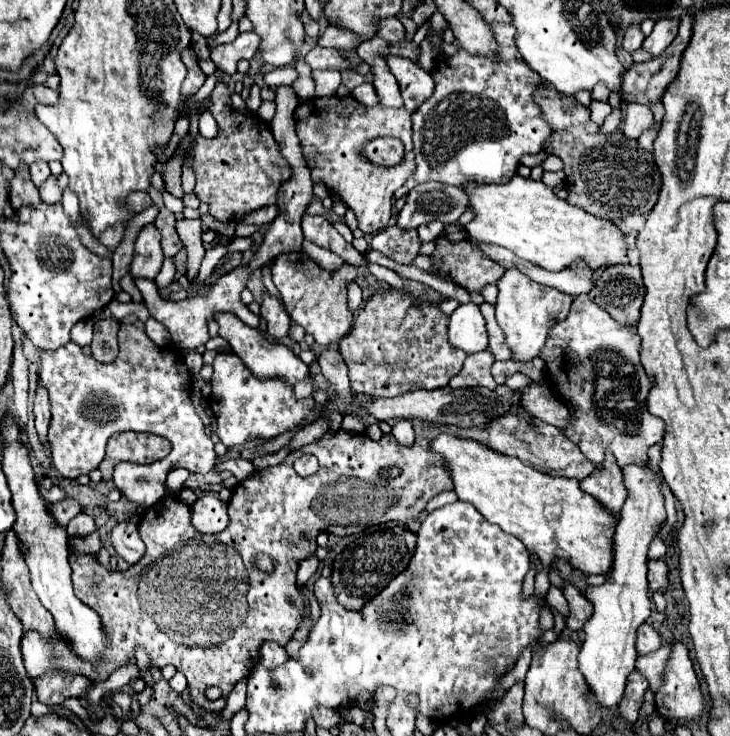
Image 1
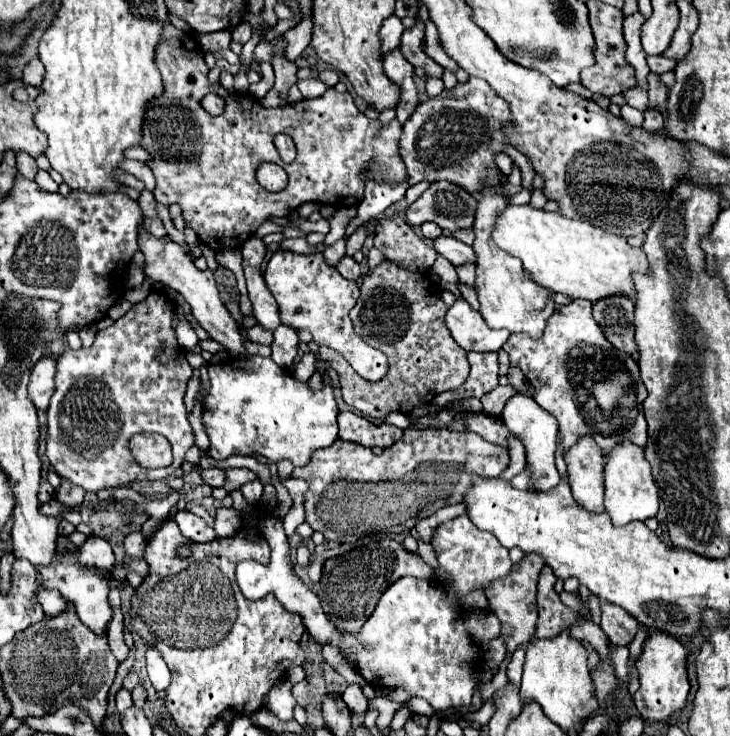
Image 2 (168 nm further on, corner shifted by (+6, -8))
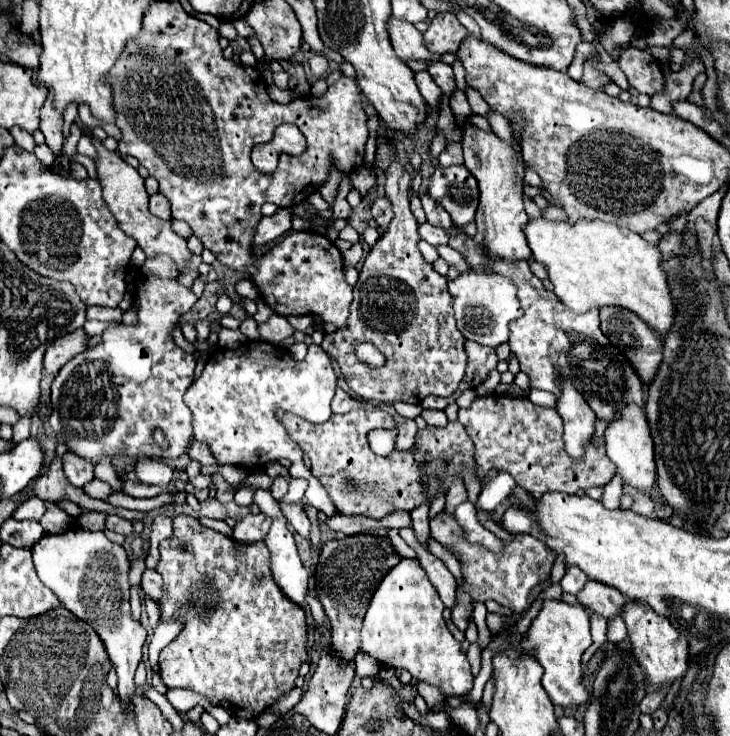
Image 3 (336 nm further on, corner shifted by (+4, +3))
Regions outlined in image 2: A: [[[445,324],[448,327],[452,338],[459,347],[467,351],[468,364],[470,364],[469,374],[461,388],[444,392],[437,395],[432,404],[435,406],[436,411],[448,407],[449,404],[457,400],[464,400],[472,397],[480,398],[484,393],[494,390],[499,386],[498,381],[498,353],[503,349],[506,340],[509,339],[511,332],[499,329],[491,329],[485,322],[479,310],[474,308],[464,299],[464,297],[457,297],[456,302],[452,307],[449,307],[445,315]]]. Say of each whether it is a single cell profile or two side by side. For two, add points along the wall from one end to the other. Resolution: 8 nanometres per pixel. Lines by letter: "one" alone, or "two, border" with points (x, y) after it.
A: two, border (467, 352), (482, 352), (496, 352)

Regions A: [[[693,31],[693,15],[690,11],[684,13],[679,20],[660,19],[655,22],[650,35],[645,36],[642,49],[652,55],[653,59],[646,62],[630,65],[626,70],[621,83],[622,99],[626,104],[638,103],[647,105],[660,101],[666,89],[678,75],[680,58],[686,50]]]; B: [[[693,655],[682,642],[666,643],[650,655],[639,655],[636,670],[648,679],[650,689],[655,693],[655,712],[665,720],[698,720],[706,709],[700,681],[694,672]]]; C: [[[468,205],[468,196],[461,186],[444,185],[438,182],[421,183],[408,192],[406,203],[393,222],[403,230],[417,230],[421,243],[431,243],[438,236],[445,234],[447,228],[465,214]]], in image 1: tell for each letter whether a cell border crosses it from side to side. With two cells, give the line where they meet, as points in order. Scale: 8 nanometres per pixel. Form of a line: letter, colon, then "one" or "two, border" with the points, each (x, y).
A: two, border (679, 20), (677, 32), (667, 48), (658, 57), (653, 58)
B: two, border (673, 643), (671, 653), (665, 663), (663, 683), (656, 693)
C: two, border (446, 228), (439, 220), (435, 220), (424, 223), (417, 230)

